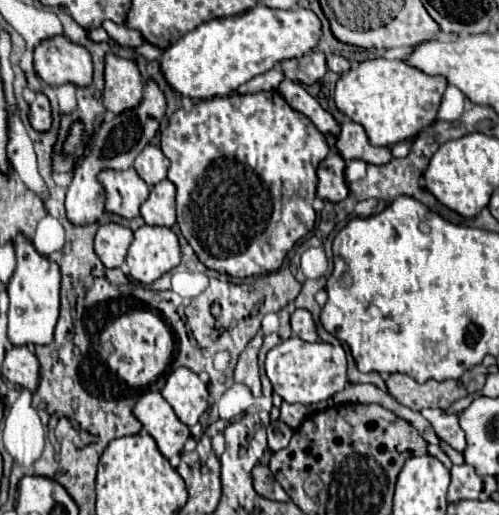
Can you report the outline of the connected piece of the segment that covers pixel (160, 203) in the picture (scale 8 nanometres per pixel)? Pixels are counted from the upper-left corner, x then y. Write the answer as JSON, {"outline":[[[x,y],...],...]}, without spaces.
{"outline":[[[161,180],[151,188],[149,198],[141,206],[141,216],[149,226],[175,224],[175,186],[169,180]]]}

